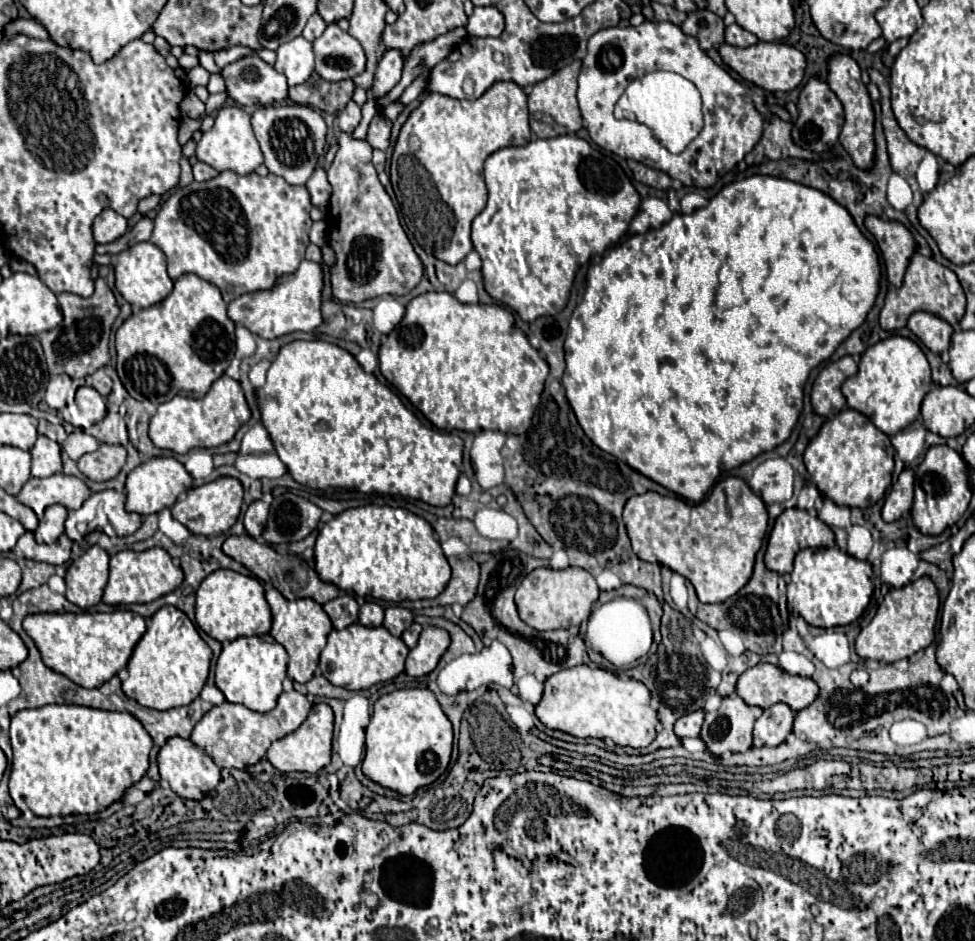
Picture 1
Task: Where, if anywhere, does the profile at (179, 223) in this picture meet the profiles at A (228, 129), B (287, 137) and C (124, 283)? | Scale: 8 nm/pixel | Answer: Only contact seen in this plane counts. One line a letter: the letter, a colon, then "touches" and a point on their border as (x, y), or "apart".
A: touches (237, 173)
B: touches (286, 180)
C: touches (165, 258)

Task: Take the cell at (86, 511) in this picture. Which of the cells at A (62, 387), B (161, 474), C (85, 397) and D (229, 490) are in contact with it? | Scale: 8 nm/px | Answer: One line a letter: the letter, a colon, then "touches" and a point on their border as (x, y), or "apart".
A: apart
B: touches (127, 510)
C: apart
D: apart

